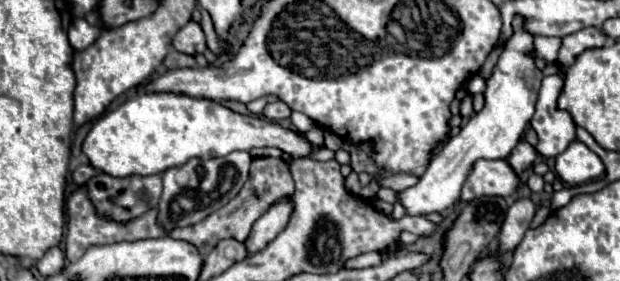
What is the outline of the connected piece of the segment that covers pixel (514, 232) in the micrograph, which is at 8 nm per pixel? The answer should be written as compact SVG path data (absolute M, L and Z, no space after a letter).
M520 198L508 208L506 220L500 230L500 252L514 250L520 244L524 232L530 226L534 212L536 212L536 206L530 198Z

